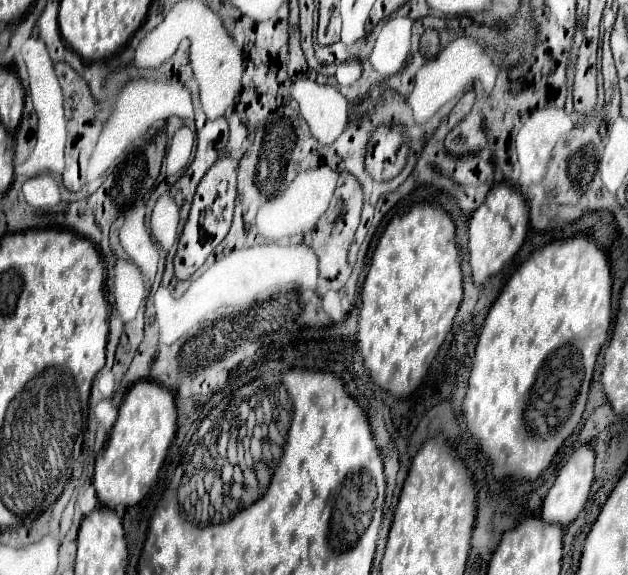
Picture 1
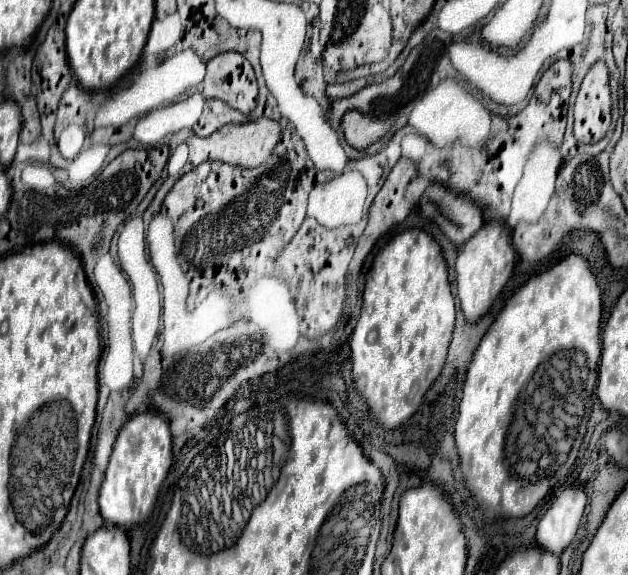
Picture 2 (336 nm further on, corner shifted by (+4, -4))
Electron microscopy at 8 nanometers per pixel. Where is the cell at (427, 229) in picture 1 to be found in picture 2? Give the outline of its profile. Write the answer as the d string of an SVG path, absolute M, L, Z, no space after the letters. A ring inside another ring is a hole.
M409 228L387 242L373 260L367 272L363 290L363 308L357 326L351 334L353 380L365 398L369 410L387 428L397 428L407 422L423 402L427 388L439 376L455 326L455 302L449 288L447 266L441 246L423 230Z

